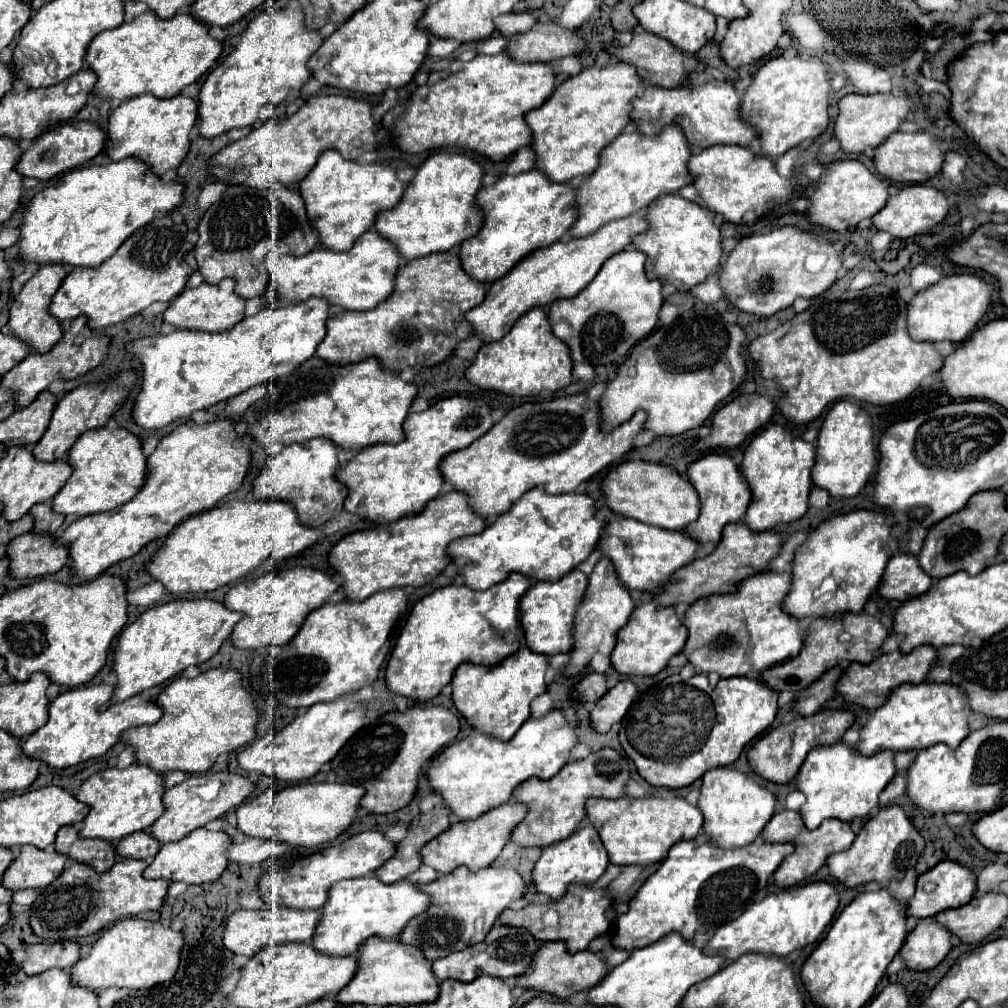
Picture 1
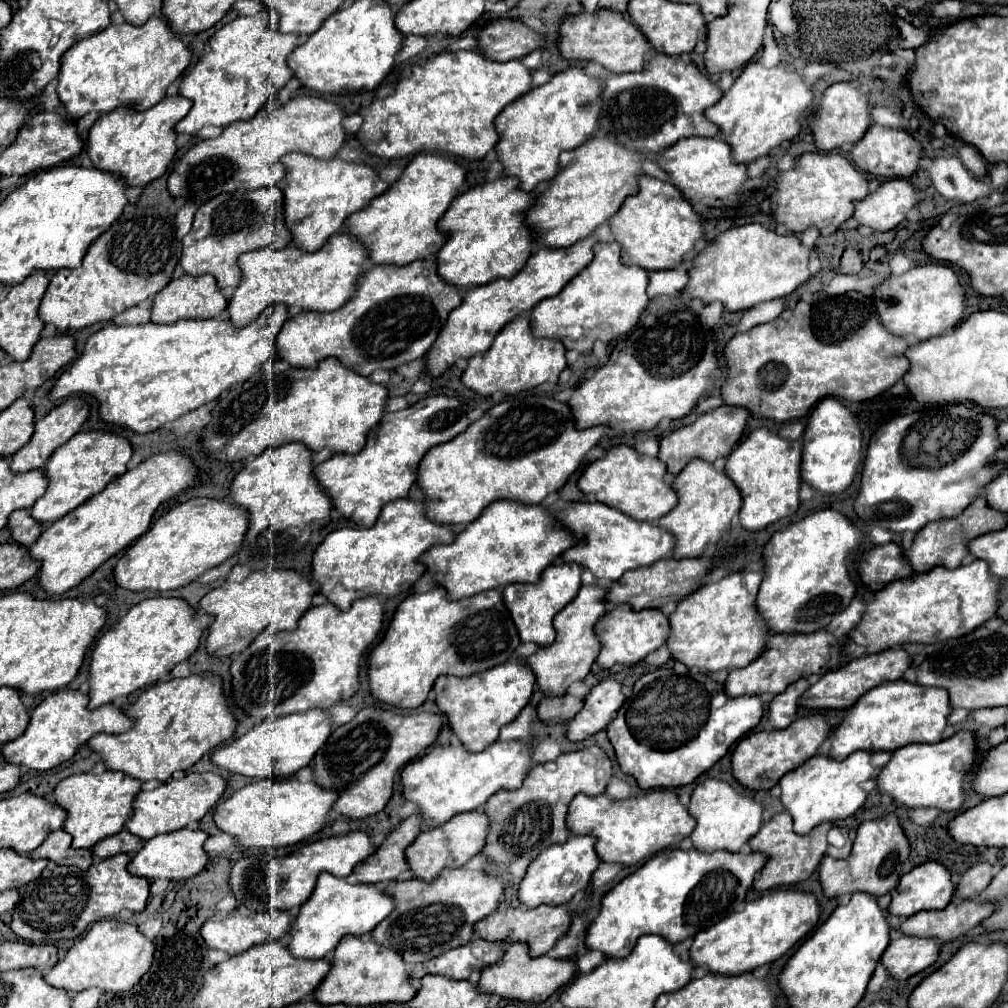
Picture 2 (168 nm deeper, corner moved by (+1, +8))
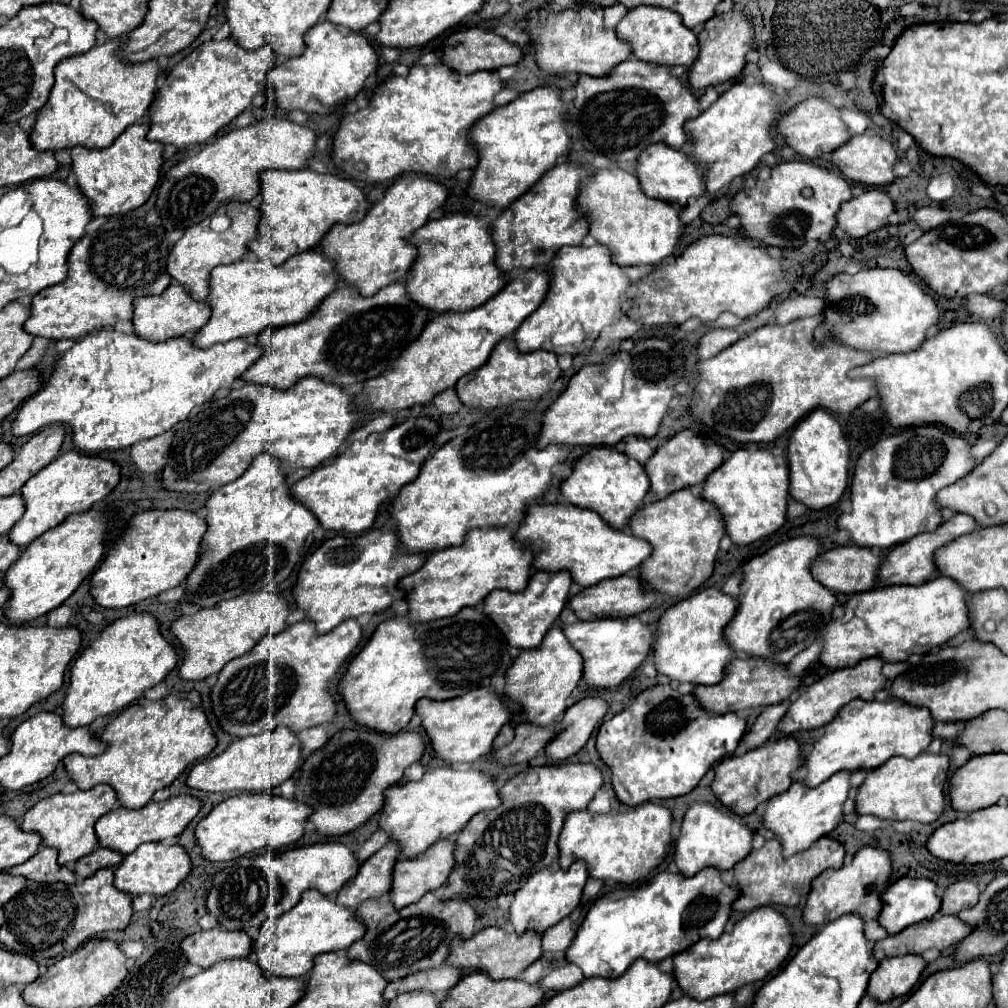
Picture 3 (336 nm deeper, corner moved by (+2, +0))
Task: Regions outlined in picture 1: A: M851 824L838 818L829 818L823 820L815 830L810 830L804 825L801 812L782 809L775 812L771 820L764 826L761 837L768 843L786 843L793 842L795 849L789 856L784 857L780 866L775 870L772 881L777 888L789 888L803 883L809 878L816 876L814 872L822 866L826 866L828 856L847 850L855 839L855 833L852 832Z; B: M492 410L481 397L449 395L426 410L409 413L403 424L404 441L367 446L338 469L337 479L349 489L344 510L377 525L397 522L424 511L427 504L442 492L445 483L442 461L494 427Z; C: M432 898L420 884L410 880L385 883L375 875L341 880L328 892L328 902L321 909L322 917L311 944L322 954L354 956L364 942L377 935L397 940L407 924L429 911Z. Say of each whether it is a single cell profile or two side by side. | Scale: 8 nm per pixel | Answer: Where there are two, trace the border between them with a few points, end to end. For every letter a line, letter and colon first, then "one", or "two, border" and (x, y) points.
A: one
B: one
C: one

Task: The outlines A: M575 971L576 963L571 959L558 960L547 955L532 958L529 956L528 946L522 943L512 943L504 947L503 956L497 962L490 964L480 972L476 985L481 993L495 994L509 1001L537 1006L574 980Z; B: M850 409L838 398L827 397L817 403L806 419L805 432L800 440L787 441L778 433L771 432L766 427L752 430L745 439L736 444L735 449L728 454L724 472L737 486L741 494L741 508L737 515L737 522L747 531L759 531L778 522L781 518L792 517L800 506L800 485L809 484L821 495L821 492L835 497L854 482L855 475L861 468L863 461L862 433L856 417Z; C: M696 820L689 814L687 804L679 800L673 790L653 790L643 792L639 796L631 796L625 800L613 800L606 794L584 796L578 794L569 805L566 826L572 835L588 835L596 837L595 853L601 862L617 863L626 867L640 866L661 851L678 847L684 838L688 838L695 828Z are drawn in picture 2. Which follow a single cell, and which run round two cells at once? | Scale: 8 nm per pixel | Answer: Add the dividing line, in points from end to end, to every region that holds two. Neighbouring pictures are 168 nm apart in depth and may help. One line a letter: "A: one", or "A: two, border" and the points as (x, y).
A: one
B: two, border (800, 440), (799, 474), (802, 482)
C: one

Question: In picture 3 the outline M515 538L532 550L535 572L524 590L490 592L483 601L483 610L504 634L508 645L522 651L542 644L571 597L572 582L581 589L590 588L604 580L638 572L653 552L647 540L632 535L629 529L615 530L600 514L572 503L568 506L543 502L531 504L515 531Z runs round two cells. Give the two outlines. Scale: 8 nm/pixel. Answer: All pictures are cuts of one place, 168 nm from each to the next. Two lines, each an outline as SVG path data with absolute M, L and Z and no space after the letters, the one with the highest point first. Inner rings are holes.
M543 502L531 504L522 524L515 531L515 538L532 550L535 570L569 570L572 581L581 589L616 579L623 574L638 572L653 552L647 540L632 535L629 529L615 530L600 514L572 503L568 506Z
M535 570L526 588L521 591L498 589L490 592L483 601L483 610L495 622L504 634L508 645L520 650L538 648L544 636L560 618L560 612L566 607L572 585L572 573L569 570L547 572Z

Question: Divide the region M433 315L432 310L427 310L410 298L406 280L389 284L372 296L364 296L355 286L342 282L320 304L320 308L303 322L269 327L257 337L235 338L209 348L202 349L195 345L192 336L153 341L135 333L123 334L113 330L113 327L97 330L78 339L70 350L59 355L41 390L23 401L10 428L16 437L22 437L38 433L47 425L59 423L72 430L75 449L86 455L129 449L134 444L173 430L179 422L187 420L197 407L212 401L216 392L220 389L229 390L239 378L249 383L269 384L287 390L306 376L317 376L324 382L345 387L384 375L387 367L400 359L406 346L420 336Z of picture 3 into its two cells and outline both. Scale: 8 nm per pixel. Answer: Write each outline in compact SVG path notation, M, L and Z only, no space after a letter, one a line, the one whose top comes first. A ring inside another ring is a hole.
M406 280L389 284L372 296L364 296L355 286L342 282L307 320L288 326L269 327L257 335L264 352L247 372L243 372L241 379L249 383L269 384L280 390L292 388L293 384L306 376L317 376L324 382L342 387L363 383L384 375L387 367L400 359L406 346L420 336L433 315L432 310L427 310L410 298Z
M113 327L97 330L78 339L70 350L59 355L41 390L23 401L10 428L16 437L22 437L59 423L72 430L75 449L86 455L129 449L134 444L173 430L179 422L187 420L197 407L212 401L220 389L229 390L243 372L260 359L263 352L264 346L258 343L257 337L235 338L202 349L195 345L192 336L153 341L135 333L123 334L113 330Z

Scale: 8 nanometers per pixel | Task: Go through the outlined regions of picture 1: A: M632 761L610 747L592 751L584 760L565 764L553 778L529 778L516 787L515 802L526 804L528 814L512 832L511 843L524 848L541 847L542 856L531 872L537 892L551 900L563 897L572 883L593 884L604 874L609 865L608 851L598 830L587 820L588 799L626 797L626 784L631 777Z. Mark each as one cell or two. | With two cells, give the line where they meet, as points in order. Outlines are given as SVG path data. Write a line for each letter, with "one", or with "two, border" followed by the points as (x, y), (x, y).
A: two, border (586, 820), (570, 835), (547, 845), (543, 849)

